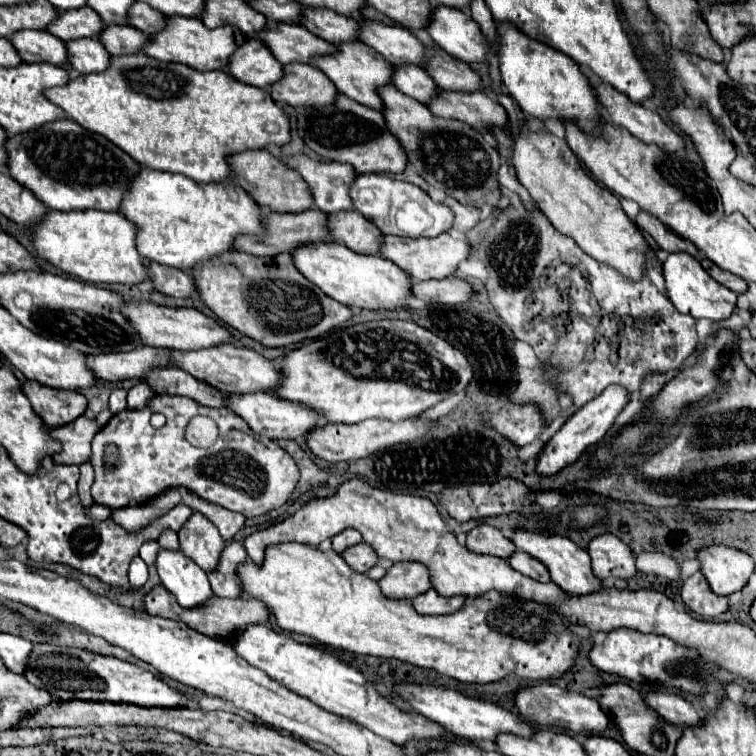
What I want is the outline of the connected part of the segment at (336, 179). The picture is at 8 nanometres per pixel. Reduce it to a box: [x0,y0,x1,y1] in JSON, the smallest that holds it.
[284,154,356,212]

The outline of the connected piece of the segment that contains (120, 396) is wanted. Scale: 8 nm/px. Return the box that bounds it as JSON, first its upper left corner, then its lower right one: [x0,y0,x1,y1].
[110,388,126,414]

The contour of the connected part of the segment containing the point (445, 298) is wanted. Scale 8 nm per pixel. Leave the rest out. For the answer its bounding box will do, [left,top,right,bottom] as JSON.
[412,278,472,304]

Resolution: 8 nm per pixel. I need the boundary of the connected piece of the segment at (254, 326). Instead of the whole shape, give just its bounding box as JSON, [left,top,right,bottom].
[190,252,352,346]

